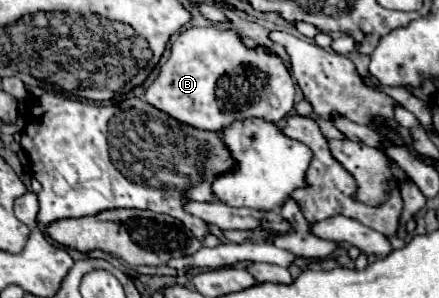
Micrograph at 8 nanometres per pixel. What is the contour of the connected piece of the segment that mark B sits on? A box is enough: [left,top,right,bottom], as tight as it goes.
[144,25,294,131]

